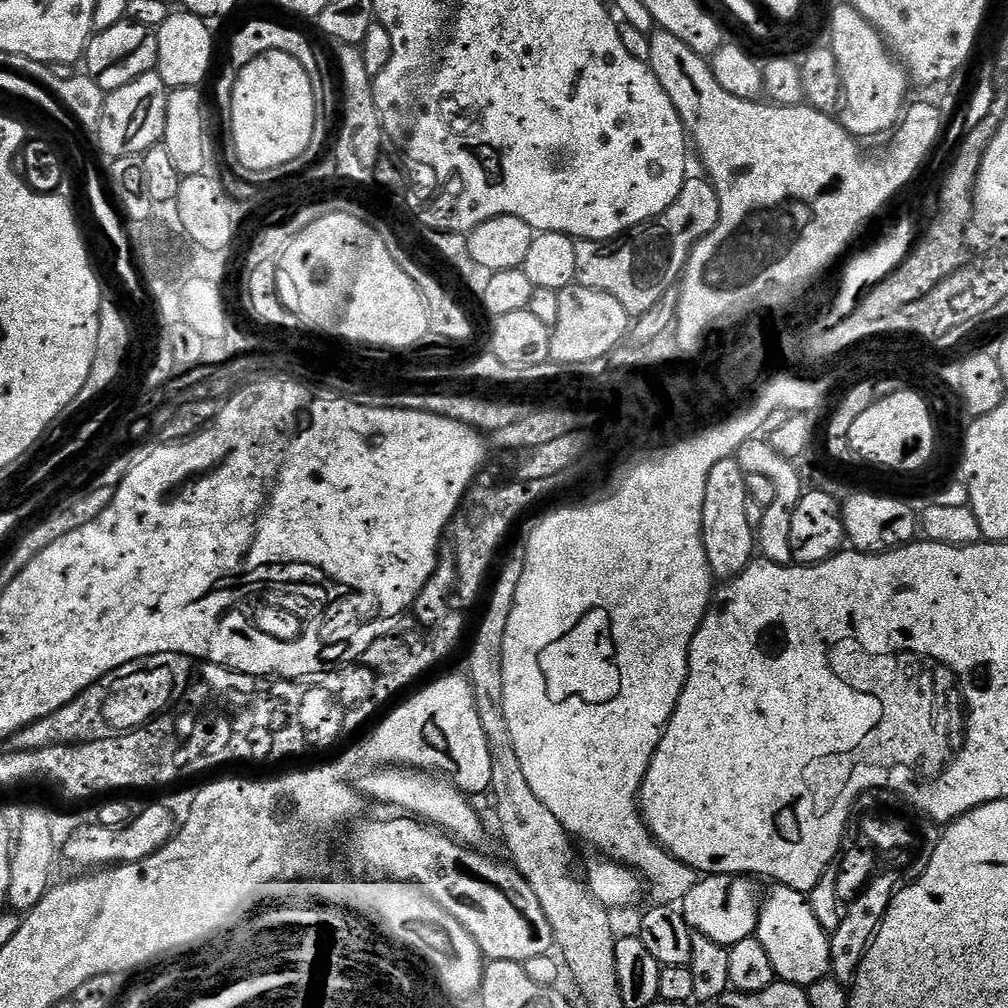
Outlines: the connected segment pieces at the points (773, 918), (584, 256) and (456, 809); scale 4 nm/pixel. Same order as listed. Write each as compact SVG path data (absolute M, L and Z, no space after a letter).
M773 887L773 892L763 897L760 906L760 925L756 928L755 939L766 946L770 962L774 962L777 977L787 984L807 986L825 979L832 970L832 942L830 933L814 918L814 910L805 893Z
M694 176L685 179L678 198L661 216L642 222L613 241L577 239L575 283L618 298L633 317L650 310L683 277L694 246L720 221L720 203L711 180Z
M380 766L358 784L359 791L369 799L381 800L401 808L401 813L411 814L429 825L448 833L449 836L469 845L480 846L484 840L484 820L471 804L469 793L456 787L451 779L440 774L413 770L399 766Z

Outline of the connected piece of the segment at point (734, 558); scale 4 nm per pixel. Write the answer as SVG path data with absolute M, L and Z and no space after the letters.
M735 458L714 465L706 480L706 502L702 506L702 528L706 558L710 562L713 577L731 578L747 568L754 559L754 531L746 519L748 478Z

